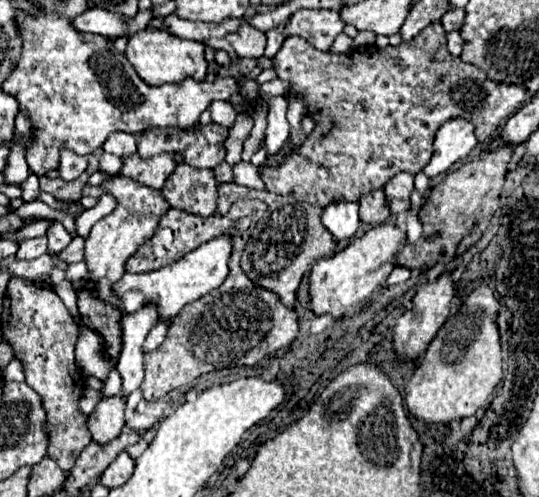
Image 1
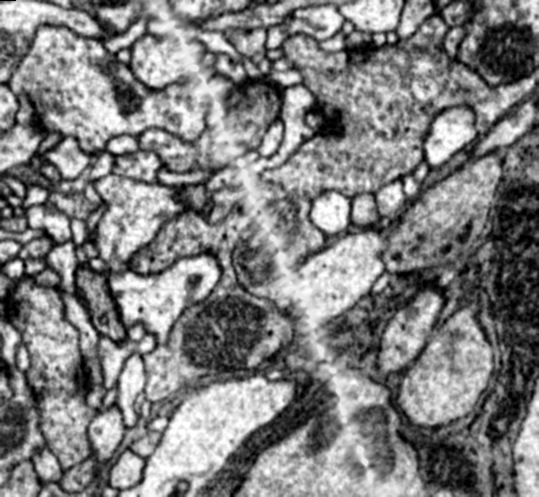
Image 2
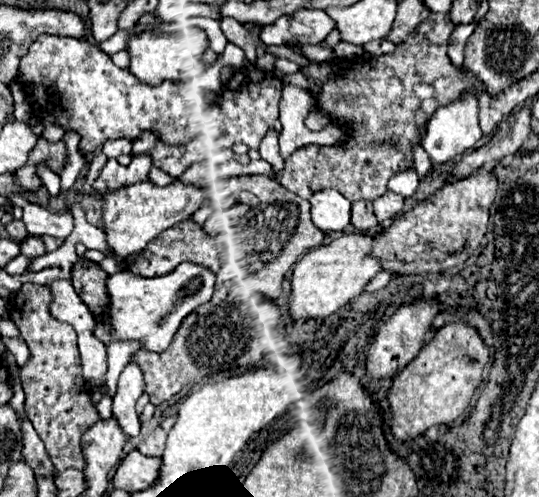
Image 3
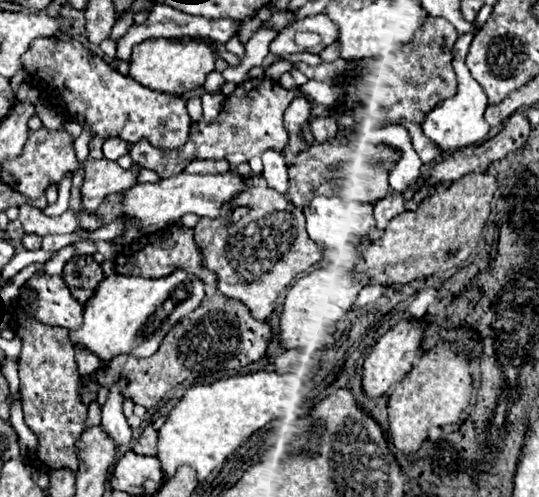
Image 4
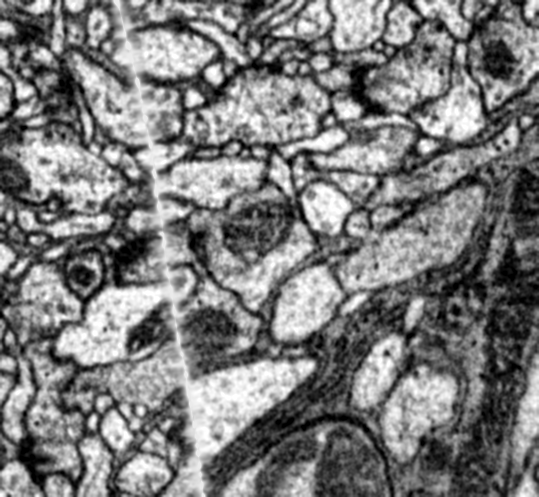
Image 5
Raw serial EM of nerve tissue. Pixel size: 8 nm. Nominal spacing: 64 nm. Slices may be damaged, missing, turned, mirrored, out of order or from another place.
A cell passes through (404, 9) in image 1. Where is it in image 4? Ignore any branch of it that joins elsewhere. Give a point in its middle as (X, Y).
(362, 33)

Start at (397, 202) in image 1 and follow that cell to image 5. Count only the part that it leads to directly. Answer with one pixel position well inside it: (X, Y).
(383, 217)

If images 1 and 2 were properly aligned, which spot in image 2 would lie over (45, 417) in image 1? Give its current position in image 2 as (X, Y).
(49, 417)

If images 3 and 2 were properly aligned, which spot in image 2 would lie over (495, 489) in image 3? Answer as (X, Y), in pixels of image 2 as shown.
(501, 488)

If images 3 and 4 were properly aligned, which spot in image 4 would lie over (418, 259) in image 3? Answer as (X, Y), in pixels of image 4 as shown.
(418, 260)

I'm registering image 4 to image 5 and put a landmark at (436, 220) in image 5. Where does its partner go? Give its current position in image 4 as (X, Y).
(438, 220)

